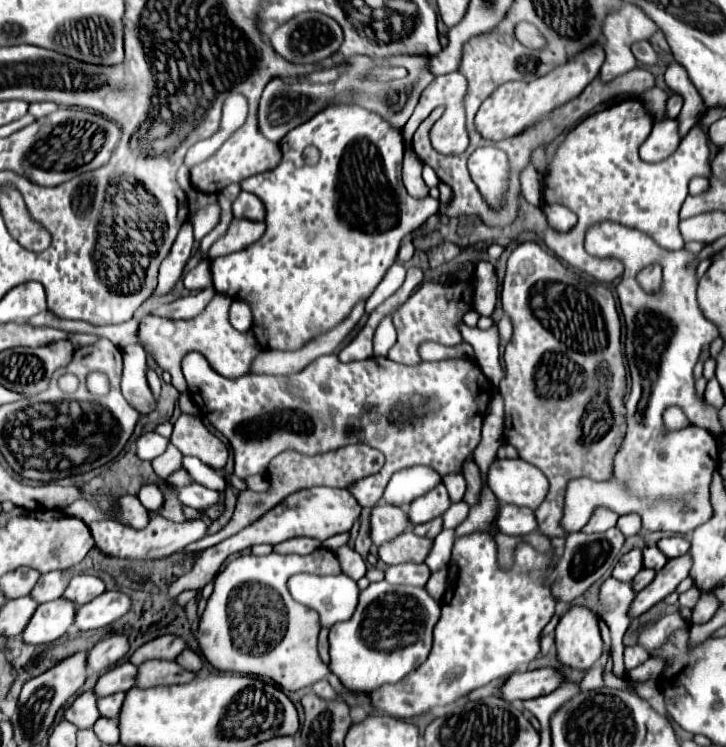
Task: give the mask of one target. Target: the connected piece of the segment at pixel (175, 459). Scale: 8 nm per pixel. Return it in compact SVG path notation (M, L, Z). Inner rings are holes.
M169 442L167 450L165 450L159 458L153 460L153 470L155 470L155 474L157 474L161 480L163 480L163 478L167 480L167 476L181 466L181 458L183 458L183 454Z

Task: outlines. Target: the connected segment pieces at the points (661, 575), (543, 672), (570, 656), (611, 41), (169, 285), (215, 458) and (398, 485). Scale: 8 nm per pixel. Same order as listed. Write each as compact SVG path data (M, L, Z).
M689 552L685 556L667 560L667 564L657 572L651 586L647 586L645 590L641 590L637 594L635 602L631 604L631 618L641 616L651 606L655 606L663 598L667 598L679 586L679 582L689 576L689 570L691 570L691 554Z
M555 668L515 672L503 684L503 698L509 702L523 702L527 698L545 696L565 684L565 676Z
M571 606L555 628L557 656L565 666L589 670L603 654L599 620L587 606Z
M623 4L621 10L611 14L603 24L605 34L605 64L601 66L599 80L609 84L611 78L627 74L637 66L637 60L631 52L631 46L639 40L647 40L657 32L655 22L651 22L637 6Z
M185 222L169 256L163 260L163 264L159 268L159 284L157 284L157 290L153 296L165 296L175 288L177 280L183 276L183 268L191 256L193 244L195 244L193 228L189 222Z
M181 414L175 422L171 442L183 452L201 458L211 468L221 470L227 462L227 448L225 444L213 436L201 422L197 414Z
M411 466L407 470L399 470L391 476L387 490L383 494L385 502L395 506L407 506L415 498L427 494L441 482L441 476L427 466Z

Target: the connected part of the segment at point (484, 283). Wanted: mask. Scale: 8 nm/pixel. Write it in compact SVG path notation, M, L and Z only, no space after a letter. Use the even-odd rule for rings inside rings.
M479 262L475 266L475 300L473 308L479 316L491 316L497 300L497 274L489 262Z

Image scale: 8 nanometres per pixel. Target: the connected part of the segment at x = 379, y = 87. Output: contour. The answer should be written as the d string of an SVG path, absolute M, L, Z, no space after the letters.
M397 54L397 56L385 56L379 58L379 66L385 64L397 64L407 68L407 78L393 80L389 84L377 84L377 82L361 82L363 72L375 66L371 56L351 56L345 62L323 68L307 76L287 76L287 78L273 78L261 96L259 102L259 130L261 134L271 140L279 142L289 130L299 126L301 122L307 122L313 114L323 110L329 104L335 102L355 102L359 106L365 106L377 114L381 114L387 122L403 128L407 118L411 118L415 106L419 104L421 92L435 80L435 76L429 72L429 56L415 56L415 54Z

